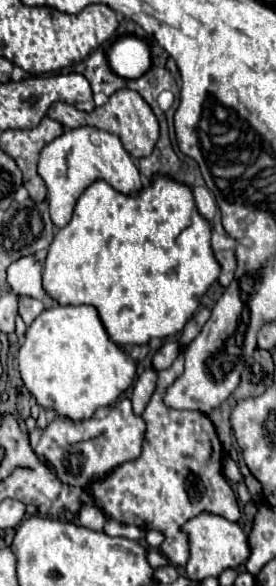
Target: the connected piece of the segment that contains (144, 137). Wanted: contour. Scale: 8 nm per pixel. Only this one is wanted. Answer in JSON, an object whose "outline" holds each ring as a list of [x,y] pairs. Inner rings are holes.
{"outline":[[[119,89],[117,93],[113,93],[109,97],[109,101],[101,107],[95,107],[91,113],[85,113],[85,111],[79,111],[75,109],[73,105],[67,105],[67,103],[53,103],[47,111],[47,115],[55,121],[59,121],[63,127],[83,127],[83,125],[91,125],[91,127],[97,127],[97,129],[103,129],[103,131],[109,131],[113,135],[117,135],[123,143],[123,147],[127,149],[129,155],[133,157],[147,157],[151,155],[157,139],[159,139],[159,123],[157,123],[157,117],[153,115],[151,107],[145,103],[145,99],[133,91],[133,89]]]}

